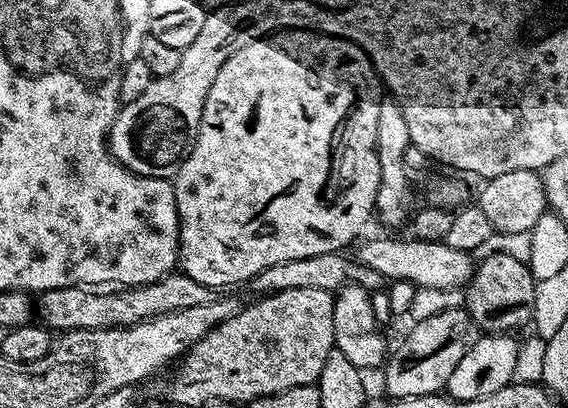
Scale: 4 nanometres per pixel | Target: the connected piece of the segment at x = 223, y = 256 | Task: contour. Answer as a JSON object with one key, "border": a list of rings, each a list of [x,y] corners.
{"border":[[[288,31],[282,35],[272,35],[262,41],[249,43],[249,47],[241,47],[237,55],[225,59],[225,67],[217,71],[217,79],[213,79],[213,87],[209,87],[209,95],[205,99],[205,107],[201,111],[201,127],[197,139],[193,143],[193,151],[185,159],[185,163],[175,172],[173,184],[175,186],[175,202],[177,203],[177,215],[179,216],[179,260],[178,268],[189,275],[189,279],[197,279],[197,283],[207,285],[216,291],[222,290],[222,285],[239,285],[250,282],[251,278],[257,276],[265,267],[273,267],[277,263],[285,263],[293,259],[309,259],[313,255],[325,255],[326,253],[337,253],[346,250],[346,245],[356,244],[355,236],[367,225],[367,220],[376,212],[375,200],[378,195],[378,185],[381,183],[381,163],[378,162],[377,145],[377,119],[378,109],[381,102],[381,82],[375,76],[375,69],[371,61],[352,41],[343,41],[339,37],[325,37],[321,33],[309,33],[306,31]]]}

